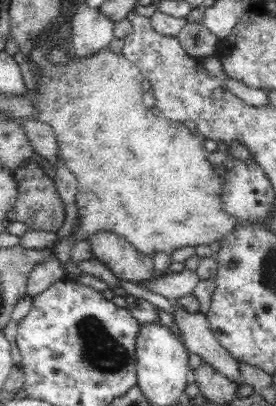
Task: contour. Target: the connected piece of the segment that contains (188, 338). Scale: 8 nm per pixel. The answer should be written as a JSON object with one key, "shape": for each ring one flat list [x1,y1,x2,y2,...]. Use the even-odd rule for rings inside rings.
{"shape":[[172,301,172,309,174,309,174,323,182,335,188,353,200,355,202,361,216,367,220,375,224,375,226,379,234,381,240,387,242,383,240,383,238,363,232,357,232,353,214,337,216,333,210,329,208,315,188,313,178,301]]}

